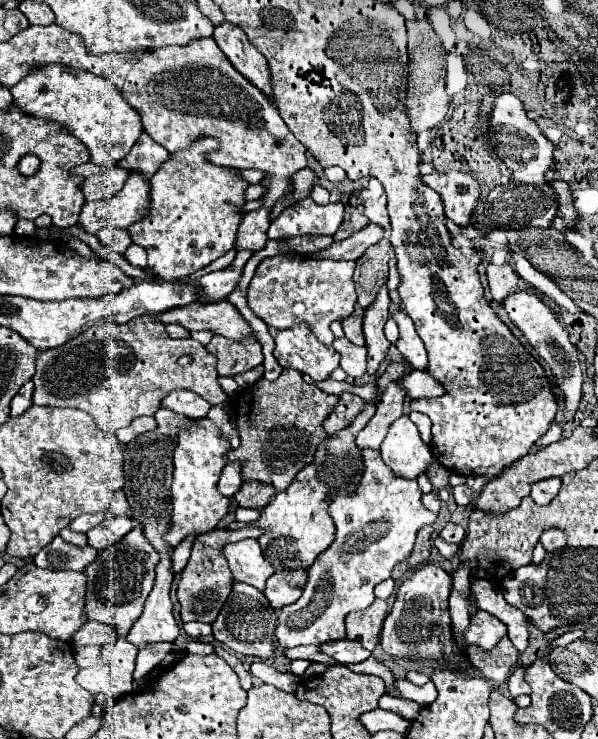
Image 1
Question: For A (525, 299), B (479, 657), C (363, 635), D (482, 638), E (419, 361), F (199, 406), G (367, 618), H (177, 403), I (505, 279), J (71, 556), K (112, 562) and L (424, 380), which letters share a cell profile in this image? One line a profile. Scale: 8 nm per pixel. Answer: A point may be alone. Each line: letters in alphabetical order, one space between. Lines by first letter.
A
B
C G
D
E
F H
I
J
K
L

